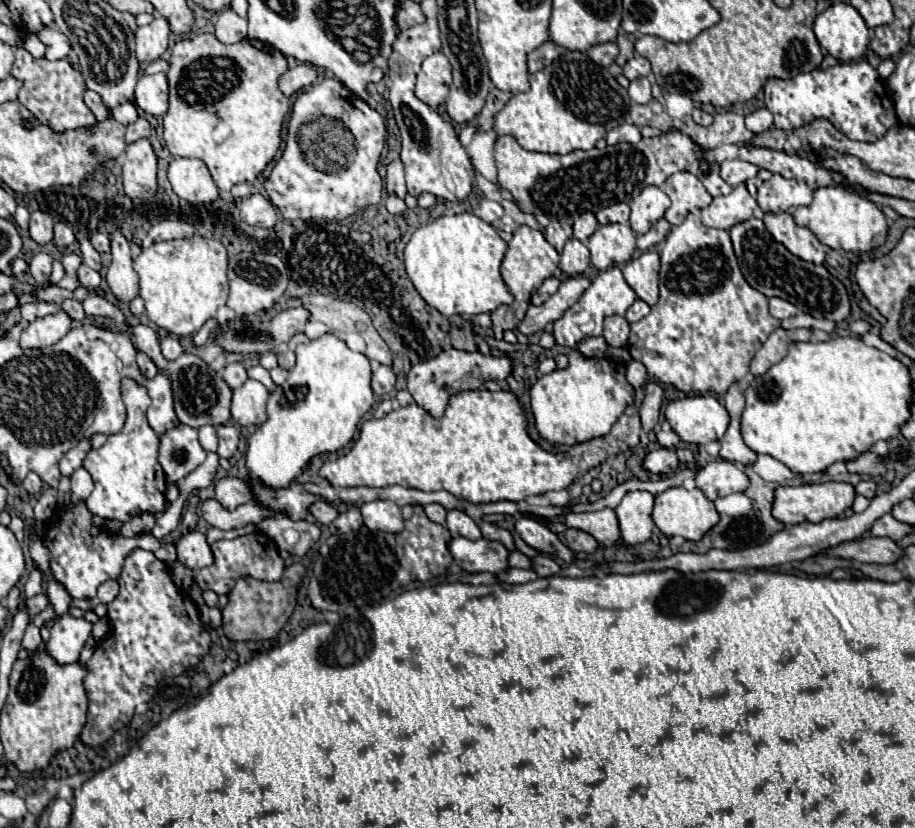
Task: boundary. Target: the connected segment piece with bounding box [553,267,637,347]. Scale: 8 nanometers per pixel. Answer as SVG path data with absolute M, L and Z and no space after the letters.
M611 267L603 273L599 273L591 287L581 295L581 299L569 307L561 319L557 319L553 323L553 337L557 341L557 345L567 345L571 347L573 343L585 339L585 337L595 337L595 335L601 335L601 327L603 327L603 319L607 315L623 315L631 305L633 301L637 299L637 293L627 285L627 281L623 279L623 273L619 267Z

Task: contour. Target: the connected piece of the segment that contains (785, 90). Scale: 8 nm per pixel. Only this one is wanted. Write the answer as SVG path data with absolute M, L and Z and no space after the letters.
M867 61L841 63L827 69L817 68L809 73L799 73L793 79L767 79L765 105L775 117L777 129L797 129L815 119L829 119L841 133L857 141L877 141L895 123L897 115L889 115L889 95L885 81Z

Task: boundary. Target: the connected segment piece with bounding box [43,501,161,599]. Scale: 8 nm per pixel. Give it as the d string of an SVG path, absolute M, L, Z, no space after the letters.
M85 503L75 507L65 507L53 519L47 521L45 547L51 553L51 571L59 583L63 583L71 597L93 599L97 595L97 587L109 579L119 579L123 561L133 549L157 551L161 541L143 533L141 537L121 537L117 533L107 533L91 523L91 513L85 509Z

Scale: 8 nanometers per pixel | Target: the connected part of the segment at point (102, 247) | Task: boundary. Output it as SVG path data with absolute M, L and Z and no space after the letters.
M95 233L93 237L91 237L91 245L99 251L99 253L107 253L109 251L109 235L105 235L105 233Z

